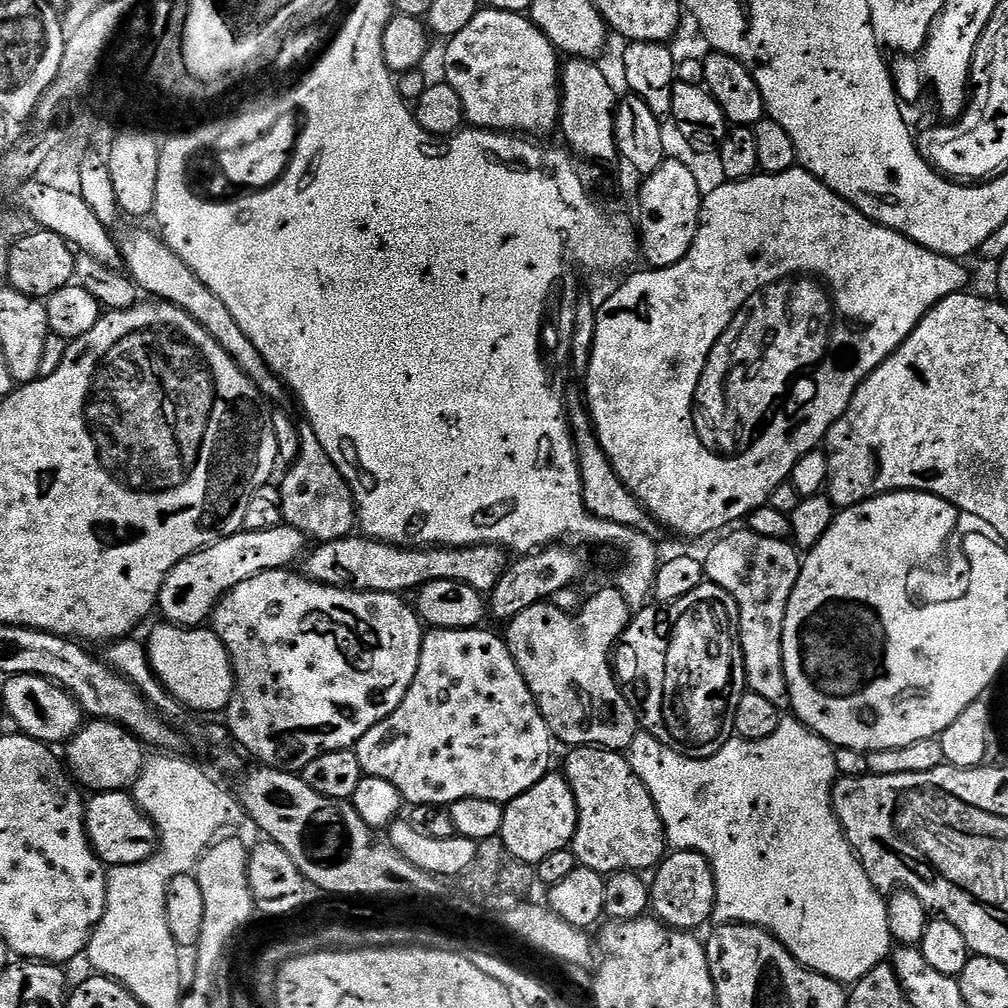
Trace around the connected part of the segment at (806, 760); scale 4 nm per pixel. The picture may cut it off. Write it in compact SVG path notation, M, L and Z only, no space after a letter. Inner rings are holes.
M784 718L781 719L778 730L774 730L774 734L770 734L770 738L761 740L733 738L726 742L726 746L722 746L722 750L718 750L718 754L705 760L699 760L698 758L686 758L682 754L678 754L678 750L670 750L670 746L658 742L658 738L640 730L637 731L634 742L628 744L626 755L634 774L638 774L638 778L646 786L650 798L654 798L654 806L658 810L658 818L662 818L664 839L669 849L678 852L697 852L709 858L717 858L716 856L720 856L724 852L722 867L728 872L728 900L732 900L732 912L718 912L714 909L711 919L717 925L753 924L764 928L771 936L778 938L778 942L782 942L782 946L786 946L786 950L790 950L790 954L802 967L822 974L831 980L836 980L845 986L857 984L863 976L870 974L870 970L874 970L874 966L883 964L889 959L894 948L894 941L890 934L890 922L886 922L888 906L881 889L876 888L874 882L870 882L866 870L856 856L856 851L852 849L842 830L840 819L836 817L836 811L832 809L832 785L838 779L836 753L832 745L822 739L817 732L807 728L800 720ZM720 776L724 776L724 796L716 789L720 784Z

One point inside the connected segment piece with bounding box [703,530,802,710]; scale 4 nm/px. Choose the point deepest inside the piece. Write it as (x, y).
(760, 573)

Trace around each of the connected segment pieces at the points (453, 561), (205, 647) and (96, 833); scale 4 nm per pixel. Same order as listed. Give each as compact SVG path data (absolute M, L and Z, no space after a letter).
M353 534L344 540L317 543L316 548L303 557L303 575L315 584L331 588L346 588L350 592L395 592L411 593L423 584L449 580L474 586L481 594L490 594L502 578L506 567L505 549L495 544L475 544L473 548L399 548L397 544L383 544L370 540L363 534Z
M160 622L146 639L146 647L154 674L185 709L220 713L227 709L236 679L230 654L211 627L182 628L179 624Z
M127 791L95 793L87 801L84 810L84 829L88 831L88 841L91 842L92 849L96 851L96 857L106 866L146 862L158 851L158 837L152 819L137 806L135 795Z

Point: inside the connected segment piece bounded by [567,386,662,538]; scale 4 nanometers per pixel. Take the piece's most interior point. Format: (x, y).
(606, 497)

